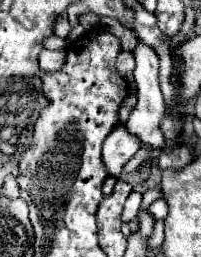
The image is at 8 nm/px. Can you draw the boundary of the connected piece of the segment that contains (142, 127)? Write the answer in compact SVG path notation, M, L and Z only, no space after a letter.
M138 44L132 54L136 58L134 78L136 78L136 86L138 86L138 102L136 102L134 110L130 112L130 118L128 118L126 128L128 128L128 132L132 136L138 138L140 144L160 150L164 146L162 120L164 120L164 114L166 114L166 106L164 106L164 100L162 100L160 84L158 84L158 58L156 58L154 50L150 46L144 46L144 44Z

